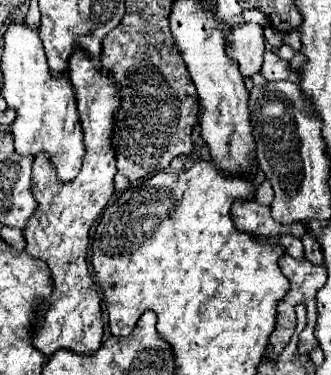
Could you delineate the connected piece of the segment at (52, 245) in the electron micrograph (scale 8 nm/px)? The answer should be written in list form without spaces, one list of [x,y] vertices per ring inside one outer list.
[[[76,48],[70,58],[70,84],[76,96],[76,108],[82,122],[84,134],[84,148],[86,154],[82,158],[82,170],[78,176],[62,184],[56,178],[56,170],[48,164],[48,156],[38,156],[32,164],[32,194],[36,196],[38,208],[28,220],[24,232],[26,252],[48,264],[54,290],[48,300],[40,306],[40,320],[36,320],[32,344],[46,358],[50,358],[56,350],[74,350],[82,356],[92,356],[102,344],[104,324],[102,324],[102,310],[98,298],[98,286],[88,270],[88,232],[94,224],[96,216],[108,204],[110,196],[114,194],[114,174],[116,174],[116,158],[114,148],[110,144],[114,112],[120,106],[118,86],[108,76],[102,76],[100,68],[96,68],[88,56]]]

